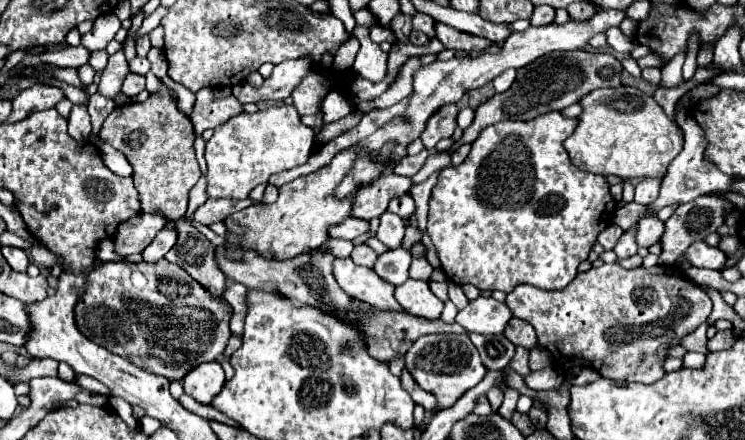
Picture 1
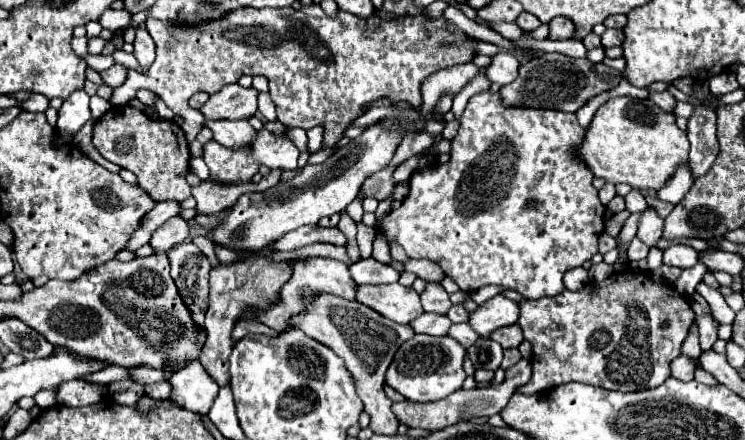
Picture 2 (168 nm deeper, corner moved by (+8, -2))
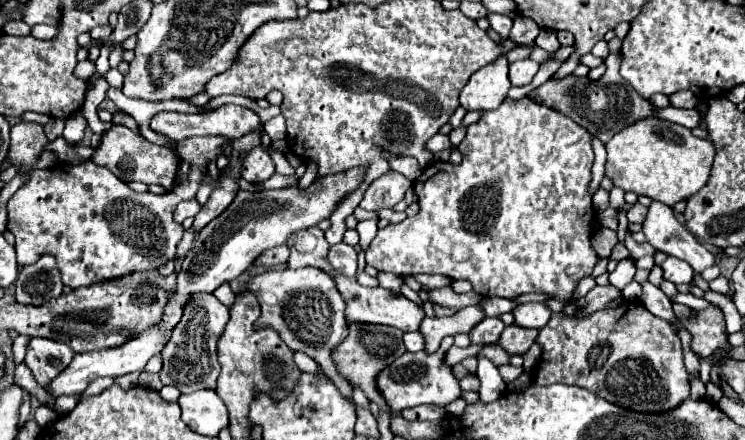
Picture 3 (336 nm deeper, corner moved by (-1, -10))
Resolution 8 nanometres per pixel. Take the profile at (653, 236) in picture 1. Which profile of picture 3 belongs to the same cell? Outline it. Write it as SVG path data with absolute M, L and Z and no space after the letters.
M652 202L644 220L646 240L660 252L696 264L696 272L702 274L706 268L716 266L716 256L706 250L684 226L674 218L672 208L662 202Z

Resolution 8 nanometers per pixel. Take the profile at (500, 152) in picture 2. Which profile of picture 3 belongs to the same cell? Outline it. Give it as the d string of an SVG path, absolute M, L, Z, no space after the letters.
M506 98L496 110L484 110L480 120L468 126L466 138L460 142L458 150L462 154L462 162L460 164L450 164L450 162L432 162L428 164L420 178L414 182L416 194L418 194L418 204L420 204L420 212L412 218L402 220L400 224L388 224L386 228L378 230L376 238L372 240L372 244L366 250L366 262L370 266L374 266L376 270L384 270L384 272L392 272L392 274L442 274L442 276L450 276L454 280L468 280L474 290L484 296L500 296L500 298L514 298L518 294L524 292L542 292L548 294L550 298L558 300L558 302L570 302L578 282L586 276L592 274L596 262L600 260L598 254L592 248L592 236L594 236L594 206L592 206L592 192L590 192L590 182L592 182L592 162L594 162L594 152L590 146L590 134L588 130L584 130L580 124L572 122L568 116L550 110L546 106L540 106L536 102L532 102L530 98L520 98L520 100L512 100Z

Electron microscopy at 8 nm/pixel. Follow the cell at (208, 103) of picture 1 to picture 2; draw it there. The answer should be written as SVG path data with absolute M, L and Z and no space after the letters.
M213 120L207 126L213 130L215 140L227 148L247 148L255 140L255 130L247 120Z

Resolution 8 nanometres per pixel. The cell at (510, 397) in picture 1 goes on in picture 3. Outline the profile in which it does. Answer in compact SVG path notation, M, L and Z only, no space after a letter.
M622 300L614 308L598 310L590 316L578 314L552 314L550 322L540 328L536 344L542 348L542 358L536 368L536 384L538 386L552 386L552 384L572 384L594 392L596 396L636 410L636 412L664 412L676 408L684 398L690 396L690 382L688 372L684 368L684 354L682 344L678 338L676 328L650 314L642 302Z

